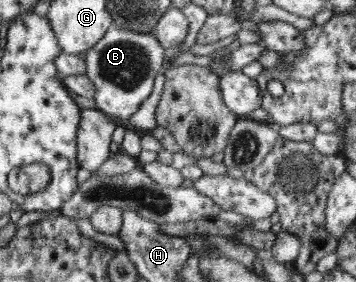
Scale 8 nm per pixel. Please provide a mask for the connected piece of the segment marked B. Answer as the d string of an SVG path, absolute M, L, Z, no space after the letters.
M112 23L105 35L86 52L85 75L96 90L93 95L96 109L115 118L117 123L127 125L129 116L139 110L153 92L154 80L164 67L164 47L154 34L137 33Z

